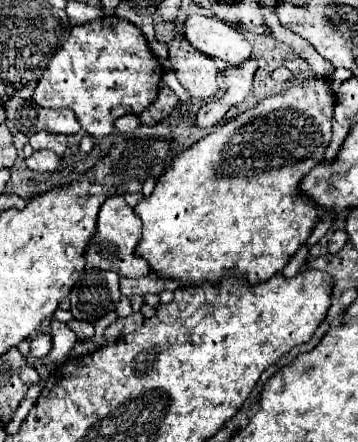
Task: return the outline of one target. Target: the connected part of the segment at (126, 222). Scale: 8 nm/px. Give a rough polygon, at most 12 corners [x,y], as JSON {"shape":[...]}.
{"shape":[[123,196],[103,202],[87,262],[125,278],[151,276],[141,220]]}

